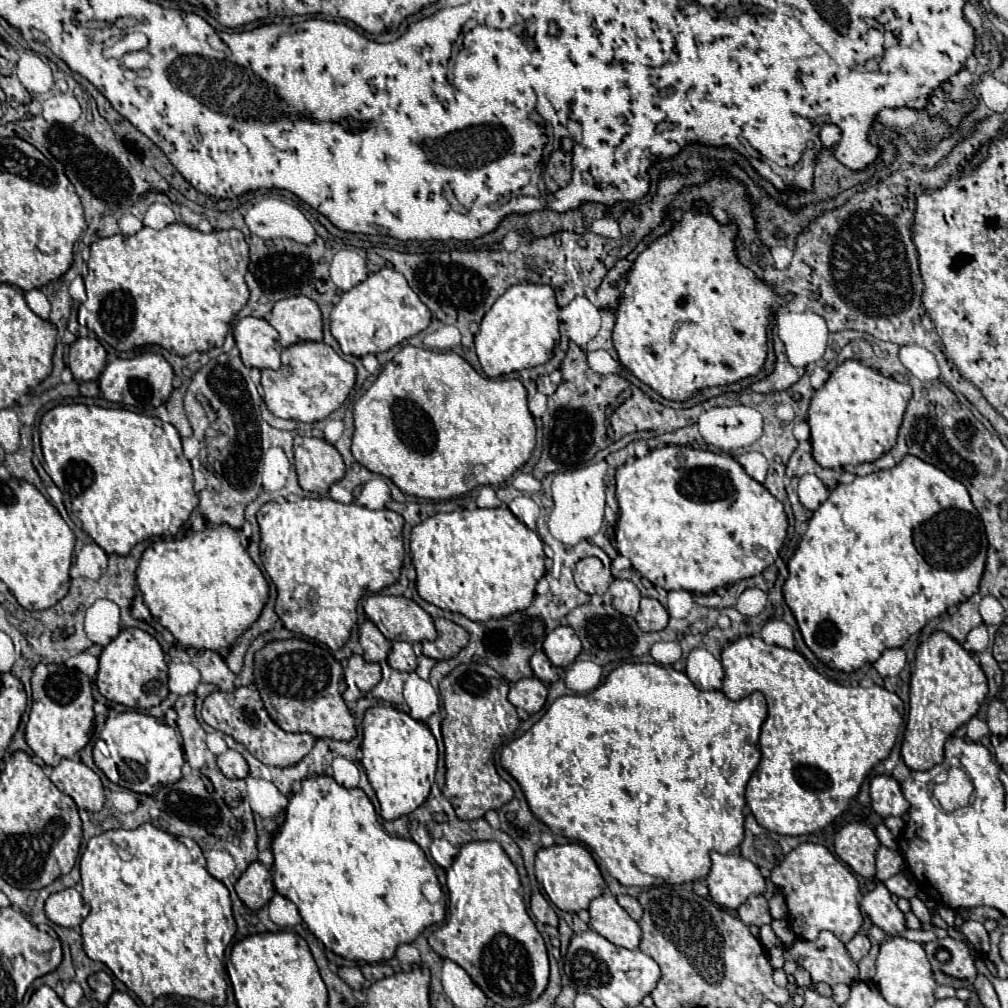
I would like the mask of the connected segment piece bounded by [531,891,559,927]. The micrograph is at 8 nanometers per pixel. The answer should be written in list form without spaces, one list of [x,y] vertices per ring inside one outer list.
[[[535,891],[533,897],[531,897],[531,911],[533,911],[533,915],[537,917],[537,921],[541,921],[543,925],[553,925],[553,927],[557,927],[559,919],[557,919],[555,911],[551,909],[549,901],[547,901],[539,891]]]

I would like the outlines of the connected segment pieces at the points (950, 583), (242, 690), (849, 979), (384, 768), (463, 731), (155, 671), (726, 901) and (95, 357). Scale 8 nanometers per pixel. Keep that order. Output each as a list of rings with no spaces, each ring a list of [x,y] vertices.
[[[905,455],[905,459],[891,469],[875,471],[865,477],[855,477],[853,483],[847,483],[847,485],[841,483],[831,491],[829,499],[825,503],[821,503],[821,507],[809,519],[809,527],[807,527],[805,535],[801,537],[795,555],[787,563],[789,577],[783,585],[783,595],[785,595],[785,603],[793,611],[793,617],[799,625],[805,645],[815,653],[815,657],[835,671],[853,673],[853,671],[861,669],[863,665],[873,665],[885,649],[903,647],[905,641],[911,635],[919,633],[931,619],[943,615],[953,605],[965,603],[973,593],[977,593],[981,575],[985,571],[985,561],[987,561],[987,535],[985,535],[985,527],[981,523],[977,509],[971,505],[967,487],[963,483],[955,481],[953,477],[945,475],[941,469],[933,467],[931,463],[925,463],[925,461],[917,459],[915,455]]]
[[[237,687],[235,691],[213,691],[205,697],[201,709],[203,721],[213,729],[231,735],[237,743],[241,743],[253,757],[257,757],[265,765],[289,767],[301,761],[312,750],[316,738],[309,733],[287,733],[283,731],[265,711],[265,705],[255,687]]]
[[[821,931],[817,941],[795,939],[793,945],[781,947],[787,955],[793,955],[799,967],[811,973],[813,983],[823,981],[835,987],[839,983],[853,985],[859,979],[857,963],[853,963],[845,945],[831,931]]]
[[[377,705],[367,709],[363,719],[363,767],[379,799],[379,815],[385,821],[415,811],[429,797],[437,769],[437,743],[429,727],[395,707]]]
[[[479,663],[459,665],[439,683],[439,695],[445,711],[441,729],[447,765],[443,795],[463,821],[479,819],[489,809],[499,809],[513,799],[511,785],[501,781],[493,763],[493,749],[511,737],[519,727],[517,711],[507,701],[507,693],[509,681],[495,669]]]
[[[127,627],[113,643],[105,645],[99,655],[99,671],[95,681],[99,693],[113,703],[121,703],[135,709],[151,709],[159,705],[167,695],[167,661],[161,645],[149,633]]]
[[[711,851],[711,863],[707,887],[713,901],[721,907],[737,909],[751,895],[761,895],[765,891],[765,879],[749,859],[737,853],[721,855]]]
[[[79,337],[71,347],[67,355],[67,367],[71,369],[77,383],[81,381],[95,381],[101,371],[105,369],[105,349],[97,339]]]

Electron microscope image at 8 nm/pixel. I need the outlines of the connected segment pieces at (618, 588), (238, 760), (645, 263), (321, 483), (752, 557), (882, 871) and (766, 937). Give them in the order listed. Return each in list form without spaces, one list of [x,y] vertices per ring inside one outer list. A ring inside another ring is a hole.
[[[615,579],[609,587],[609,593],[613,597],[613,607],[617,611],[621,611],[623,615],[637,615],[639,611],[639,589],[635,587],[633,581],[625,581],[625,579]]]
[[[227,749],[225,753],[221,753],[217,757],[217,765],[219,765],[221,773],[229,779],[245,779],[247,773],[249,773],[249,767],[247,767],[245,759],[233,749]]]
[[[699,201],[695,209],[683,213],[671,233],[649,245],[629,271],[625,295],[615,311],[613,345],[621,365],[665,399],[685,401],[703,387],[727,385],[757,375],[765,363],[771,309],[785,305],[791,295],[775,295],[765,283],[757,281],[749,269],[739,265],[733,253],[735,235],[735,225],[717,223],[709,215],[707,205]]]
[[[295,437],[295,471],[305,491],[327,495],[329,487],[345,475],[345,463],[339,451],[315,437]]]
[[[665,445],[641,459],[629,459],[617,469],[615,481],[619,503],[615,547],[645,579],[665,591],[685,589],[689,593],[709,593],[717,587],[755,577],[777,559],[785,541],[787,517],[783,505],[761,483],[749,479],[731,455]]]
[[[879,847],[877,851],[877,875],[875,881],[883,883],[885,879],[897,875],[903,869],[903,857],[897,851],[891,851],[887,847]]]
[[[770,924],[759,928],[759,940],[766,950],[776,946],[779,941]]]

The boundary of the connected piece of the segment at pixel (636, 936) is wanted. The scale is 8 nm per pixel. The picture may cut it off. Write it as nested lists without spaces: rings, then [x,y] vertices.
[[[601,895],[589,905],[589,927],[617,947],[637,949],[641,939],[639,925],[627,915],[613,895]]]

